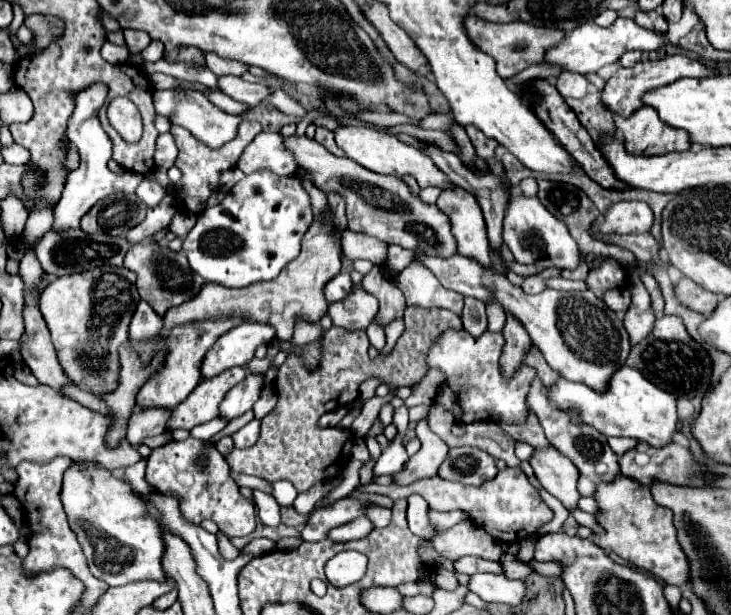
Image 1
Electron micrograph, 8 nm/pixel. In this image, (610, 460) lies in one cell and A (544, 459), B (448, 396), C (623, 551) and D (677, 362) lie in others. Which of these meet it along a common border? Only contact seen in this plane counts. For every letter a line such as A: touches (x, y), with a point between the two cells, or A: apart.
A: touches (573, 465)
B: touches (528, 393)
C: touches (605, 483)
D: apart

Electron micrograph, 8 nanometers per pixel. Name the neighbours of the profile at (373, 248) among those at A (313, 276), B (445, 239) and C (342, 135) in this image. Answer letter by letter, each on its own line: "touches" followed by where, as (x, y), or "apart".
A: touches (341, 242)
B: touches (368, 235)
C: apart

